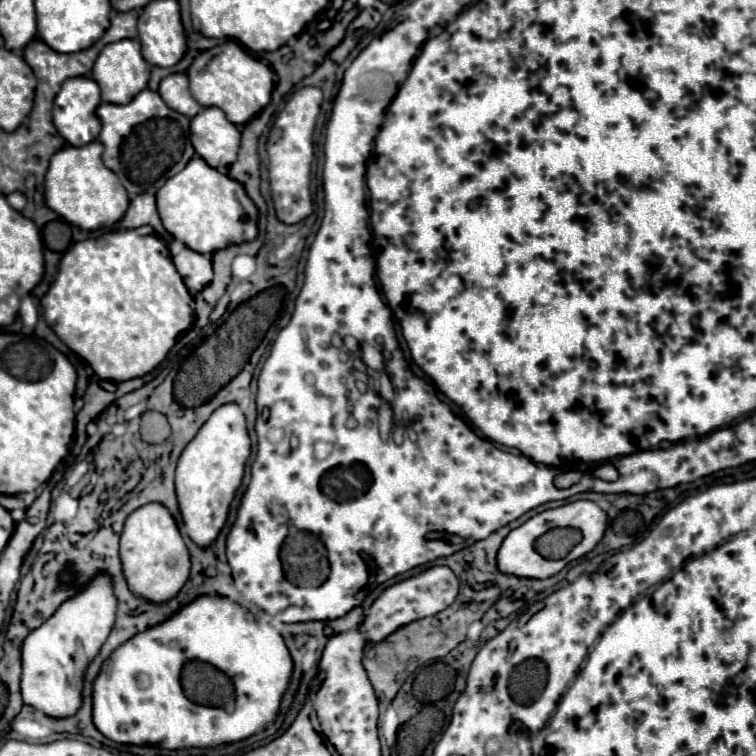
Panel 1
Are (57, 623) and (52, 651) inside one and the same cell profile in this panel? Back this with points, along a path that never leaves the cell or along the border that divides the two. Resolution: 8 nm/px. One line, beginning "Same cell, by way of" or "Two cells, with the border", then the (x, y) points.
Same cell, by way of (54, 637)

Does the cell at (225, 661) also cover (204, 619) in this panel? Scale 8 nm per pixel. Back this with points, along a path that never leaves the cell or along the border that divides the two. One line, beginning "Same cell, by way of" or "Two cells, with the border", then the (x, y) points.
Same cell, by way of (210, 641)

